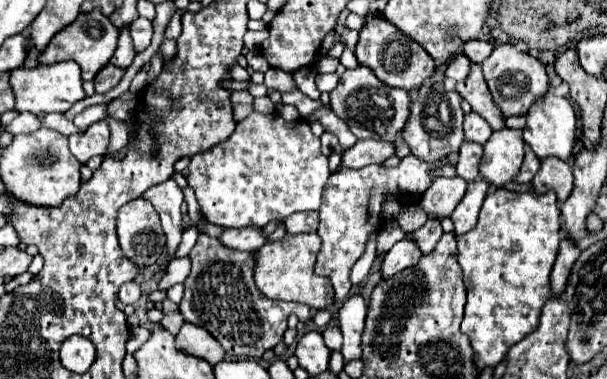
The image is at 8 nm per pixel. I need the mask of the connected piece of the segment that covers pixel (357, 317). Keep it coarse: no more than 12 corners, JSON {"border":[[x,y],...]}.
{"border":[[359,295],[339,309],[343,363],[361,359],[367,307]]}

